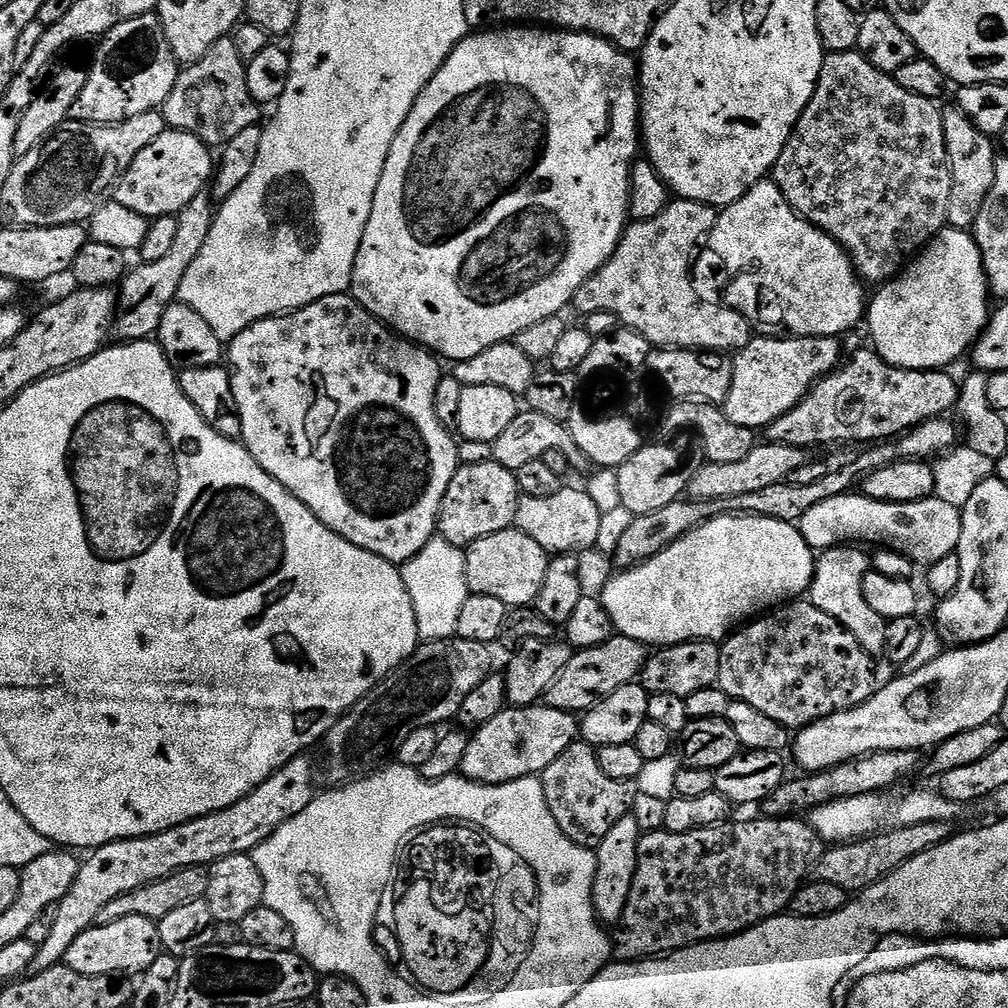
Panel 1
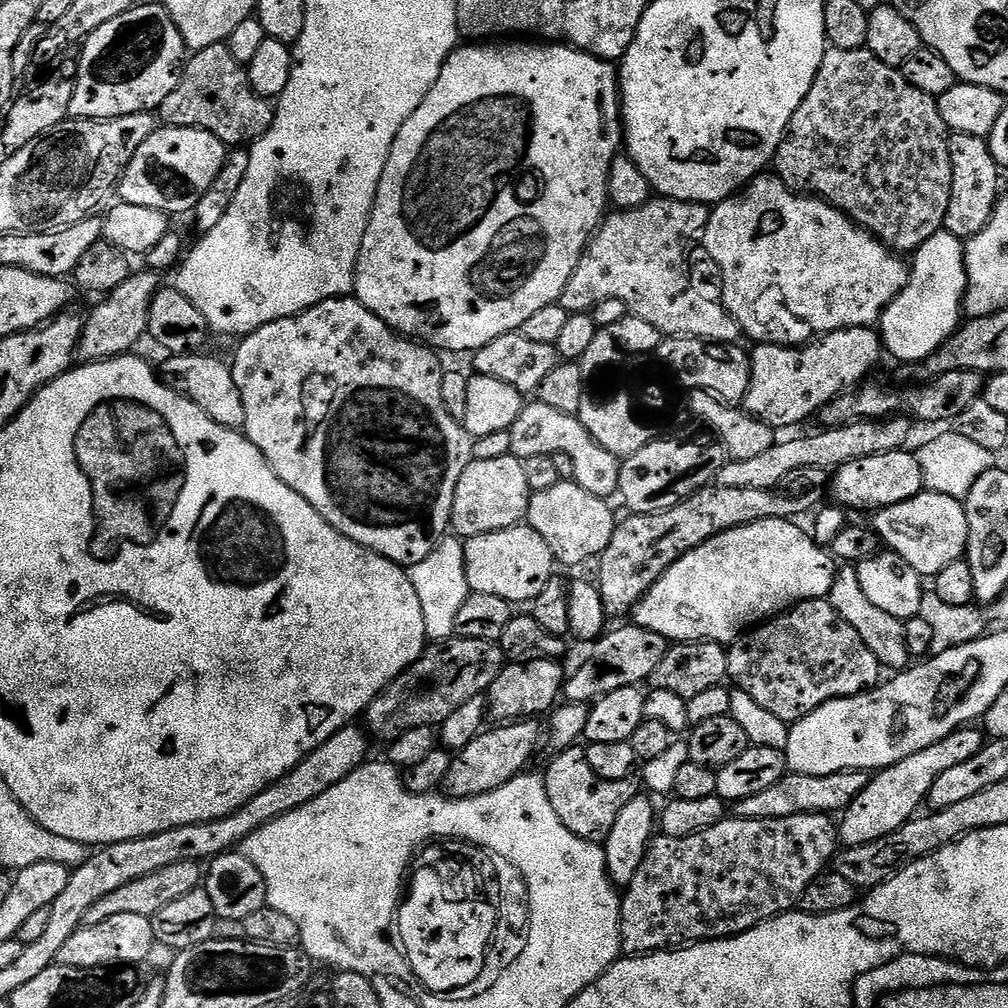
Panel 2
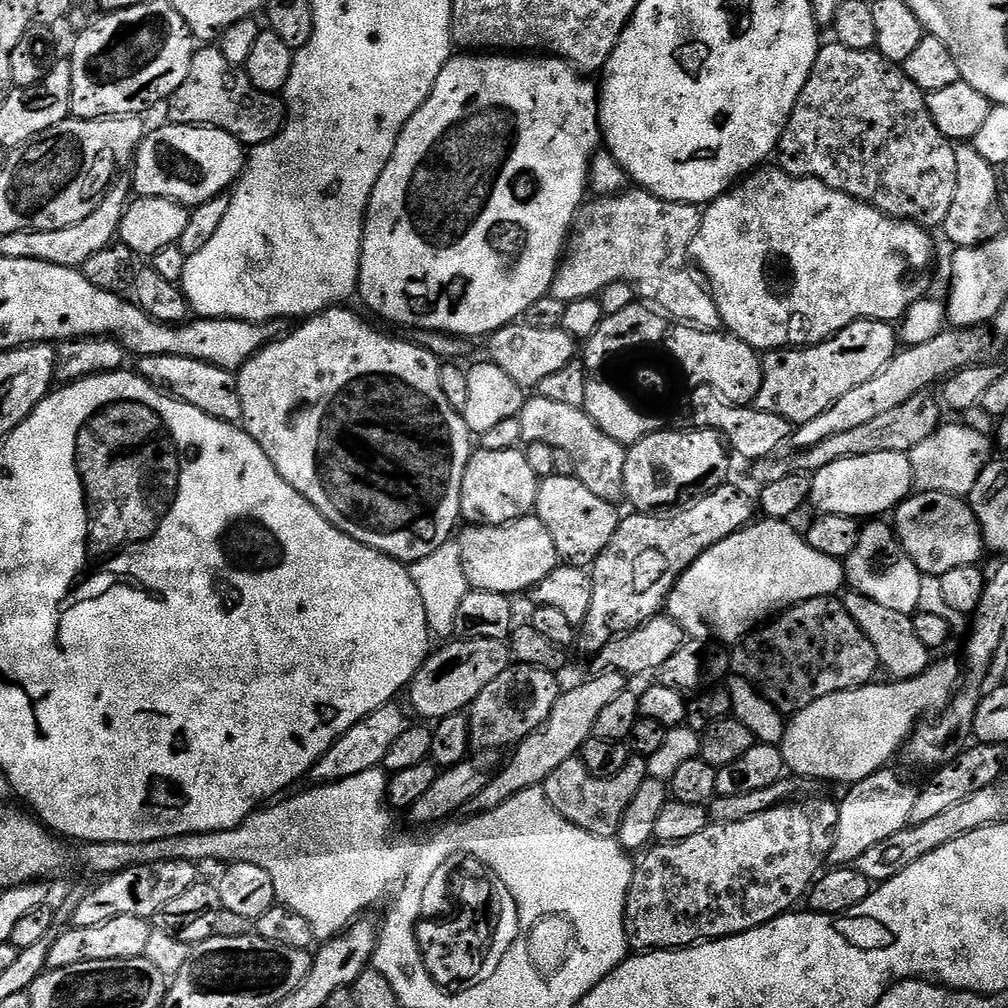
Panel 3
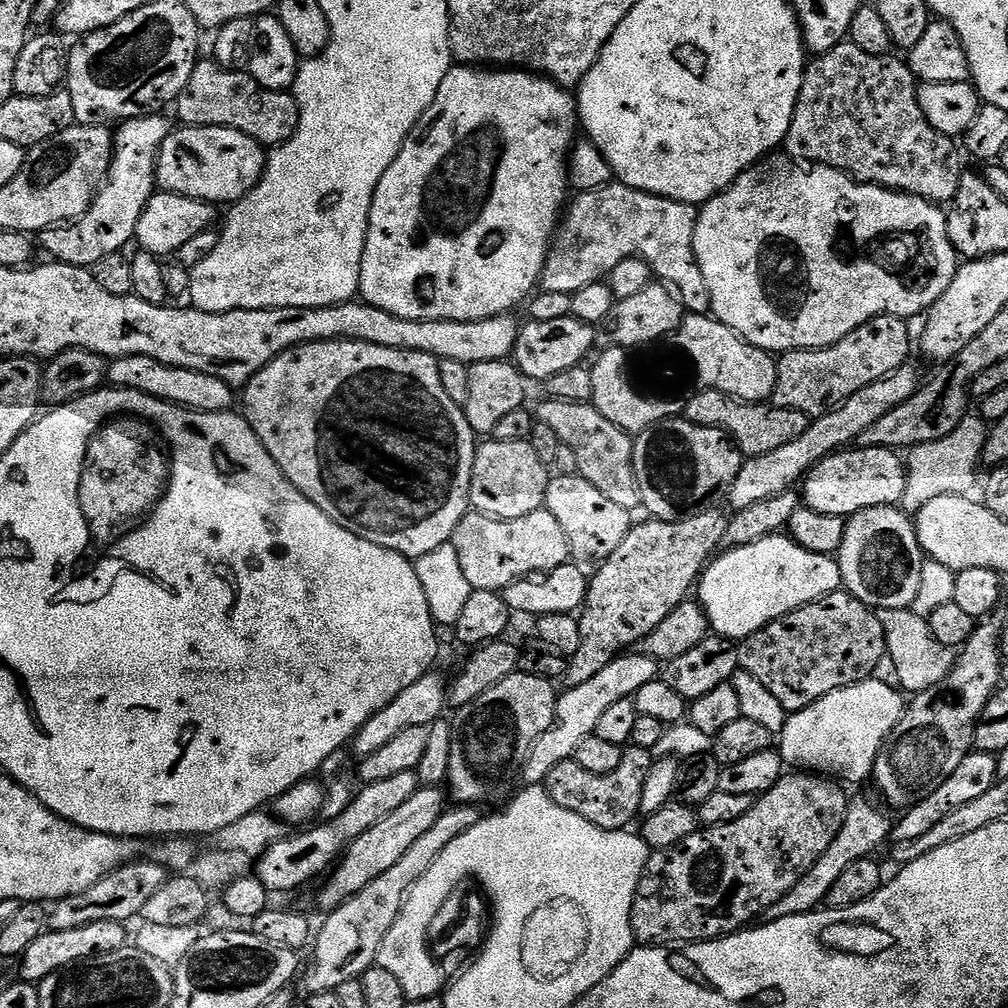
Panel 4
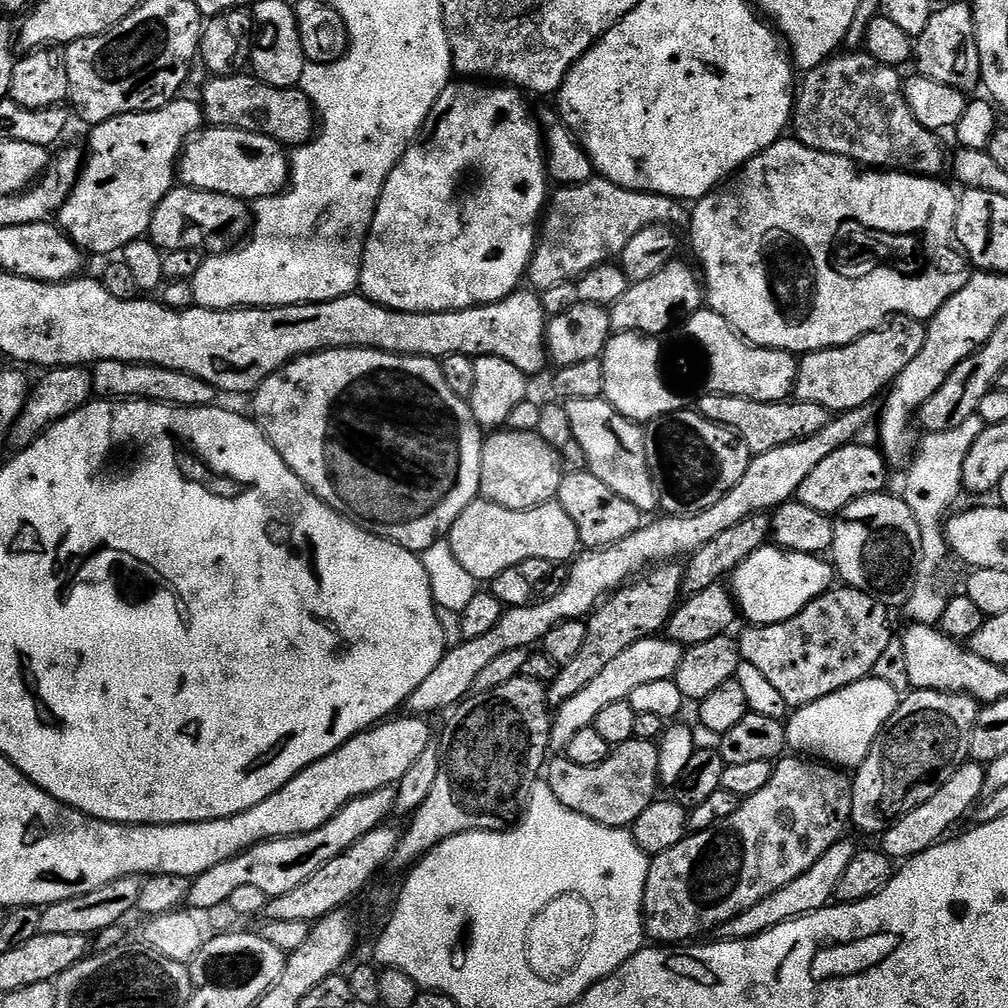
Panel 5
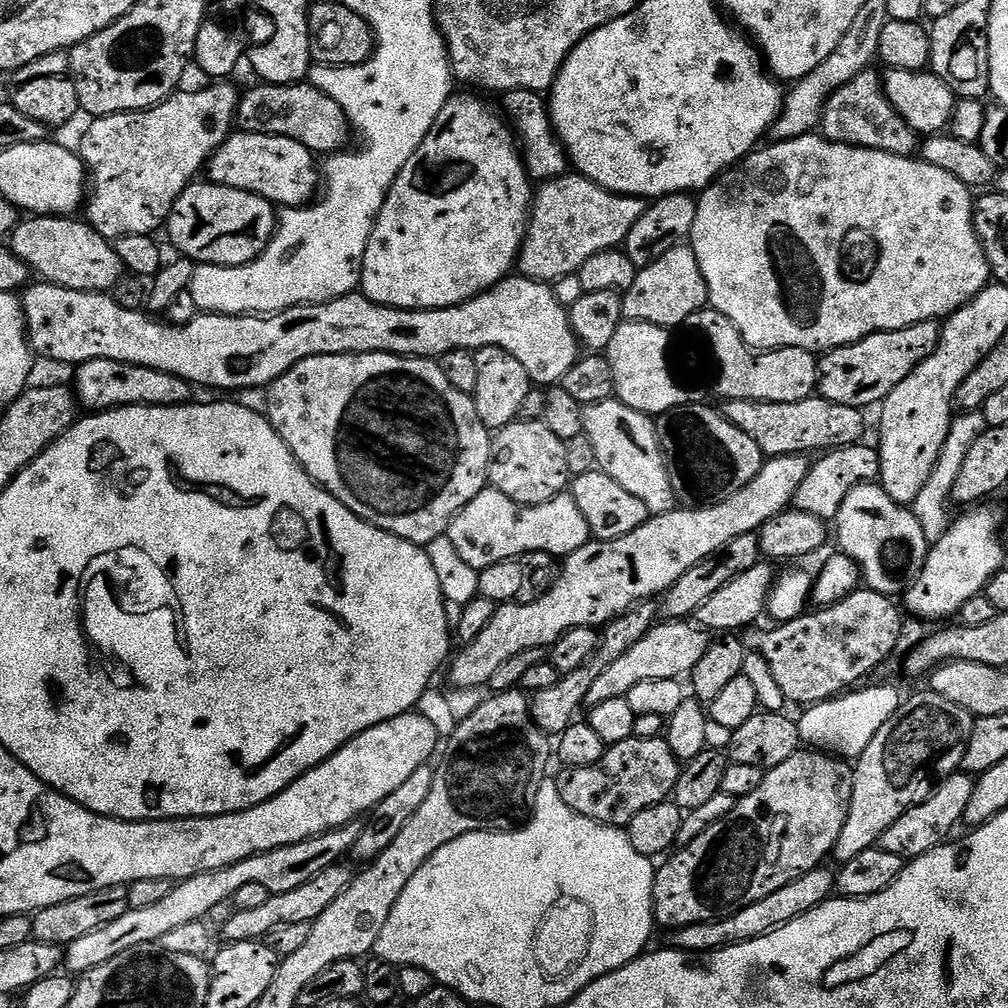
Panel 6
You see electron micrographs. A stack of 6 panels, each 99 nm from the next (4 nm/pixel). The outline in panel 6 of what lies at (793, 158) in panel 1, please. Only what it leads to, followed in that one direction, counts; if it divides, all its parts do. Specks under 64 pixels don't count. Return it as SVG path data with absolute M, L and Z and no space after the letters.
M874 71L858 74L832 93L824 104L819 131L825 140L832 140L835 144L852 144L855 148L882 150L895 156L912 156L918 148L918 134L886 98L881 73Z

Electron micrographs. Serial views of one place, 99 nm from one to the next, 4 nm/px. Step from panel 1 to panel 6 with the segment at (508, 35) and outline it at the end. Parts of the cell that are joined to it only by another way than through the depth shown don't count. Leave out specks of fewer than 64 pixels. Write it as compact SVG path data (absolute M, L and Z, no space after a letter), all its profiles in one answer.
M459 94L449 96L446 106L442 106L442 114L438 114L434 126L430 126L430 134L422 138L422 146L418 146L414 154L410 154L410 162L402 166L398 178L392 183L392 189L388 191L386 202L370 234L370 242L366 246L360 271L359 286L359 291L367 300L373 300L375 304L381 304L387 308L452 308L455 304L481 296L517 267L520 247L524 245L524 238L528 231L534 184L528 178L528 169L524 166L522 152L509 121L499 111L497 112L486 101L479 100L476 96L459 96Z

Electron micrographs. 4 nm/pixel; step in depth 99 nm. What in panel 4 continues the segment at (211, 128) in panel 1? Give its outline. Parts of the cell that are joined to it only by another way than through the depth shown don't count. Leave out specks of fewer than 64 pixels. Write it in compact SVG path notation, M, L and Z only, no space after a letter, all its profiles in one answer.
M201 59L194 66L190 82L186 82L182 94L174 101L176 116L181 125L189 128L233 128L265 146L285 144L296 133L300 111L291 91L266 90L247 71L226 70L215 59L207 59Z

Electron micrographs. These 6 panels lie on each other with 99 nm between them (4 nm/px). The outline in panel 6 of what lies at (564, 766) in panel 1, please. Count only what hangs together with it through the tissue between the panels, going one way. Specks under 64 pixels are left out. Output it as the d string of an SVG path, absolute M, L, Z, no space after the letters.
M663 735L654 738L638 738L631 736L626 742L618 742L605 747L602 758L594 762L594 766L582 766L581 768L564 768L561 776L555 777L558 786L558 794L562 794L562 802L570 806L578 814L590 818L599 824L605 824L608 828L627 829L634 814L642 814L646 806L663 804L671 797L674 786L680 777L682 764L670 750L667 739Z

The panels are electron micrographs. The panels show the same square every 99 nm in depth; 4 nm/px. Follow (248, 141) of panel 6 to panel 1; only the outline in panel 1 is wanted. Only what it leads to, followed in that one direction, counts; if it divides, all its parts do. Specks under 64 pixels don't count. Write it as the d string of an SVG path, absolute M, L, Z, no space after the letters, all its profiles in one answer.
M165 130L161 136L154 138L146 150L142 150L134 158L134 162L117 179L114 185L115 203L126 206L126 210L134 210L134 214L142 214L149 218L157 216L176 216L189 202L209 187L214 175L214 152L207 144L189 132Z

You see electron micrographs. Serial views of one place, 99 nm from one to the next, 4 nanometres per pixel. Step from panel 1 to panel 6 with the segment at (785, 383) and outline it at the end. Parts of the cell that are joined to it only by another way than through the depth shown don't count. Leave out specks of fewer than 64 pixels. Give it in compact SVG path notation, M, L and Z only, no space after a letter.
M940 320L918 322L902 330L875 332L853 344L833 348L819 357L819 376L816 386L819 395L842 406L854 406L861 410L879 405L917 366L927 358L940 341Z

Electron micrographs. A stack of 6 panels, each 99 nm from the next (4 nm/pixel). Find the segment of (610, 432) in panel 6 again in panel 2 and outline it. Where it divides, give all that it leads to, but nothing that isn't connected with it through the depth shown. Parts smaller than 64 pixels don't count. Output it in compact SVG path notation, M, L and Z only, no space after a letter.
M539 402L525 403L522 414L514 422L514 426L508 429L510 434L510 450L512 455L517 456L519 460L526 458L538 458L539 456L553 456L554 454L567 454L574 461L574 474L576 475L575 484L582 486L582 490L590 490L590 494L612 498L620 491L620 465L621 457L610 454L606 446L598 446L594 438L590 438L590 430L582 426L579 416L562 414L562 410L554 410L551 406Z

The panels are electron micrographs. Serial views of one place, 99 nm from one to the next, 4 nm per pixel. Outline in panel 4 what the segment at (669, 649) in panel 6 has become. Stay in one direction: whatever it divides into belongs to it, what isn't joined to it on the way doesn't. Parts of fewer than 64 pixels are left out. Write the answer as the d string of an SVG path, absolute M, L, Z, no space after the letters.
M621 654L614 657L610 666L605 666L598 674L594 674L594 678L573 688L565 687L559 693L554 726L550 726L550 730L546 730L546 734L542 734L538 742L534 742L530 754L524 759L522 780L525 785L543 785L550 770L554 770L558 762L573 759L578 750L578 742L582 742L582 738L595 733L598 721L605 710L614 706L614 702L633 699L636 692L642 690L642 686L646 686L646 682L657 679L657 661L643 654L632 655Z

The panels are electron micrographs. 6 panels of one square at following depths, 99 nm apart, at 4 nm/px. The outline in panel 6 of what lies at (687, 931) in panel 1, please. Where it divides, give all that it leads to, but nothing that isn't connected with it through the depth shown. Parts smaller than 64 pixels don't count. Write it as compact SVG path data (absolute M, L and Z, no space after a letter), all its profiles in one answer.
M801 750L786 758L782 766L767 769L758 790L739 797L726 818L714 822L714 826L698 834L694 842L677 847L663 861L665 864L656 868L652 891L655 923L675 930L691 924L724 920L746 906L754 906L754 902L762 902L766 894L782 890L786 882L794 882L794 878L821 867L827 861L824 859L832 856L832 848L838 842L838 834L842 834L842 826L846 826L850 810L853 769L844 764L847 763L843 759L827 752Z

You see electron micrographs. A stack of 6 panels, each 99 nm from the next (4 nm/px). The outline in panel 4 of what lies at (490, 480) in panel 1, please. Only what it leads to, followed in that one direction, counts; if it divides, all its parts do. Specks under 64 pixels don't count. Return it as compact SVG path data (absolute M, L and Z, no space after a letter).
M488 438L476 450L468 502L475 511L495 520L526 518L526 514L534 514L544 507L549 479L549 465L534 454L531 442L502 442Z

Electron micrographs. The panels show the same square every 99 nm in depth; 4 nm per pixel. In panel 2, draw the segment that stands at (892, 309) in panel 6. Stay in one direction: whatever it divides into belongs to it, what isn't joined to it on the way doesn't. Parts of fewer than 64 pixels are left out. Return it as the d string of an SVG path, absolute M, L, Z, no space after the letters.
M761 174L755 176L739 194L728 197L722 203L715 205L708 213L708 225L702 233L704 248L712 260L720 263L724 271L724 297L722 303L732 317L738 322L741 333L749 336L752 342L762 344L788 344L788 335L792 332L792 316L798 323L804 324L804 332L808 338L817 334L842 330L843 328L870 328L879 321L881 312L895 296L906 286L908 281L909 265L903 255L897 254L891 248L887 248L883 242L871 236L865 228L855 224L844 212L838 211L827 200L822 200L807 194L793 192L780 181L775 174Z

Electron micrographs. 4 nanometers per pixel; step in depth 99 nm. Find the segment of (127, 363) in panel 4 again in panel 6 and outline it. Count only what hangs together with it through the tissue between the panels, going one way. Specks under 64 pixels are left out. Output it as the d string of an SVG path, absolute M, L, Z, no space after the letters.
M91 360L75 369L74 391L79 403L92 412L106 412L109 408L125 408L128 404L153 404L159 408L173 408L193 399L193 385L187 380L143 368L137 364L123 364L117 360Z

